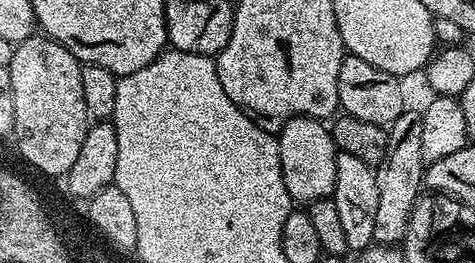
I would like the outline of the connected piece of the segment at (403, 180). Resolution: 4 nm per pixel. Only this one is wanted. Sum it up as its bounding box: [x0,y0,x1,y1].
[373,110,425,245]

